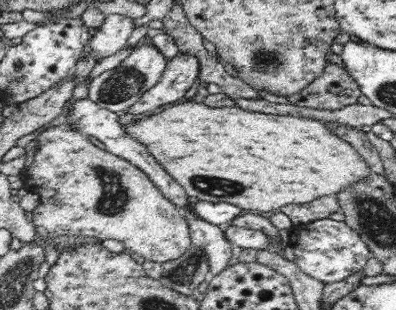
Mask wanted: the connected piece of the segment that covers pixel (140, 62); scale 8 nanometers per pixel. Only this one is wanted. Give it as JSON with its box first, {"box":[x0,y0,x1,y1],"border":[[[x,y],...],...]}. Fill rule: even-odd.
{"box":[88,41,167,113],"border":[[[143,41],[117,68],[107,70],[91,81],[88,99],[113,113],[127,111],[130,106],[133,106],[134,100],[139,101],[143,93],[156,86],[166,70],[167,63],[167,59],[156,46]]]}

